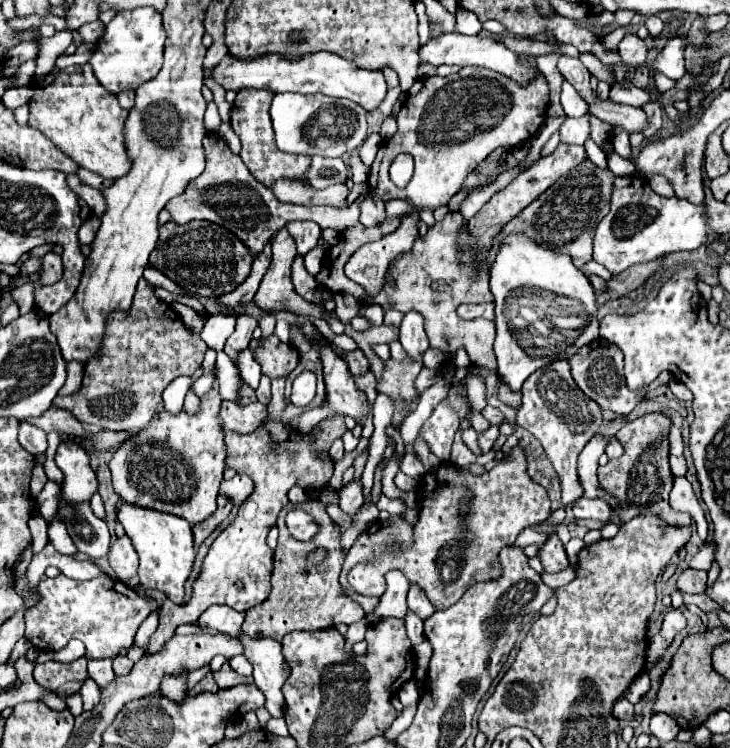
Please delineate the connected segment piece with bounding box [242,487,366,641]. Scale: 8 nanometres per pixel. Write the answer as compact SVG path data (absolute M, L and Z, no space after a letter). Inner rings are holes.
M326 487L322 491L320 501L308 501L300 503L300 509L312 513L312 517L320 523L320 531L316 539L308 543L294 541L292 535L286 529L284 517L286 511L282 509L278 515L278 547L274 551L274 571L272 571L272 591L268 599L252 609L248 609L246 621L242 625L242 633L248 637L272 637L276 641L282 641L284 635L292 631L316 631L316 629L330 629L338 623L356 623L364 619L364 609L352 601L342 585L338 583L338 575L342 571L344 555L340 551L340 527L334 525L334 521L326 513L326 503L338 503L336 495L332 495L332 487ZM314 549L324 549L326 557L320 565L312 565L308 561L308 555Z

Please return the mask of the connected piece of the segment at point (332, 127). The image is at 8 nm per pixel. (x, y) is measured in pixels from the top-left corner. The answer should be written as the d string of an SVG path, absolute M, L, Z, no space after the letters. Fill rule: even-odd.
M276 93L270 107L276 143L280 151L302 155L342 157L366 139L366 111L348 99L332 99L328 95L292 95Z

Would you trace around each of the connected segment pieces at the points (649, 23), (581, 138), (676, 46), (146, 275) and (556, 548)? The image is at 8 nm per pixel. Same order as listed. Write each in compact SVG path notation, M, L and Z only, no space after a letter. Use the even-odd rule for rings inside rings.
M652 15L652 17L648 17L646 21L644 21L644 25L646 25L646 29L648 29L648 37L660 37L660 33L662 33L662 21L656 17L656 15Z
M590 115L578 119L566 119L560 127L560 141L562 143L578 143L584 145L590 137Z
M678 37L668 39L666 47L652 61L652 69L662 71L672 81L682 79L686 73L686 69L684 69L684 47L686 47L686 43L688 43L686 39L678 39Z
M148 263L143 271L143 278L155 287L162 287L166 290L181 296L188 296L182 288L166 277L161 271L158 271L152 264Z
M556 533L550 535L544 541L544 545L538 549L538 559L540 559L546 573L556 573L556 571L562 571L570 565L568 557L566 557L566 551L564 551L564 545L556 537Z

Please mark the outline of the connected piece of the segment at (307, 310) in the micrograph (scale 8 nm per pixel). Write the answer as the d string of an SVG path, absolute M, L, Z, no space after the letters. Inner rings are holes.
M280 229L272 241L272 263L260 283L260 289L254 297L256 305L262 309L270 309L270 311L292 311L292 313L300 313L300 315L308 315L308 317L316 317L316 319L324 319L324 315L328 315L328 311L324 307L316 307L306 303L304 299L300 299L300 295L294 291L294 285L290 281L290 271L292 271L292 263L296 257L296 245L294 239L290 237L288 229Z

